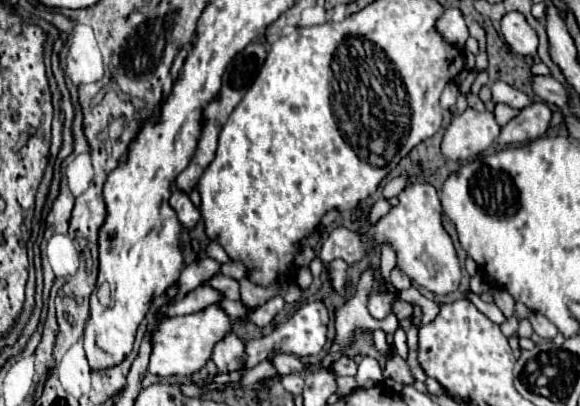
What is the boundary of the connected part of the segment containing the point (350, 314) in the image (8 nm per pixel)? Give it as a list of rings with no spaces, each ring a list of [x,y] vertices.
[[[366,270],[356,286],[356,294],[336,312],[336,342],[332,352],[322,360],[322,366],[328,368],[330,362],[338,360],[344,354],[344,348],[352,342],[352,336],[358,328],[362,330],[382,329],[385,333],[393,334],[399,327],[399,319],[391,313],[383,320],[374,320],[366,308],[368,294],[374,284],[372,270]]]

